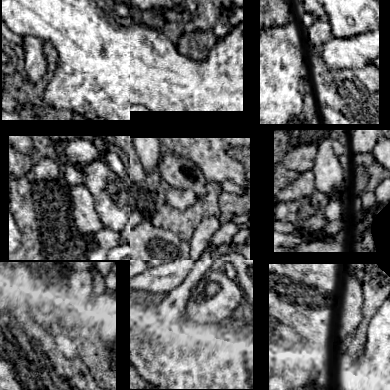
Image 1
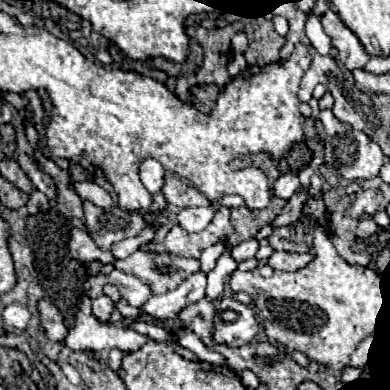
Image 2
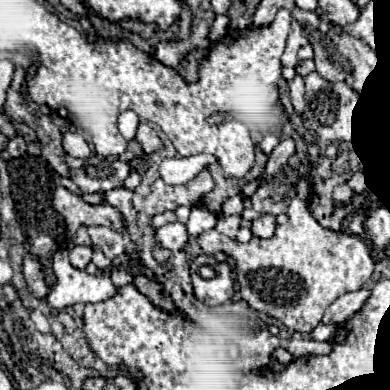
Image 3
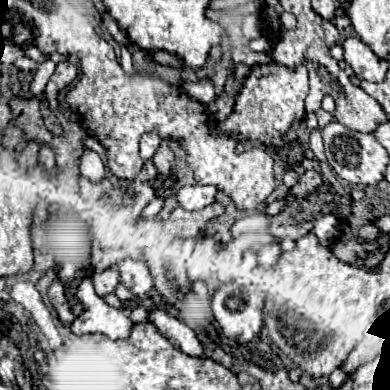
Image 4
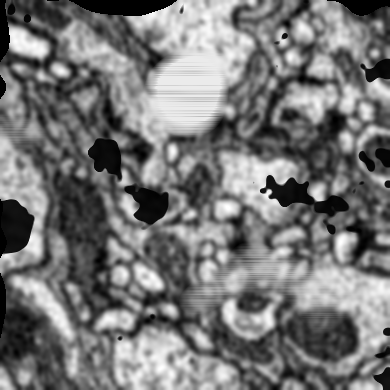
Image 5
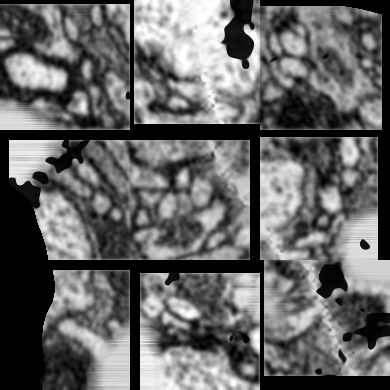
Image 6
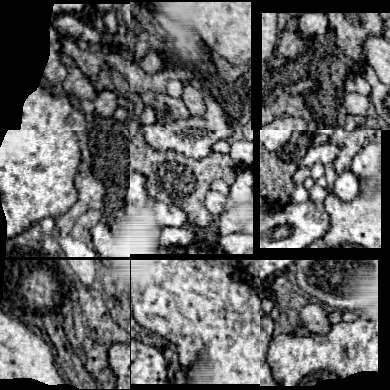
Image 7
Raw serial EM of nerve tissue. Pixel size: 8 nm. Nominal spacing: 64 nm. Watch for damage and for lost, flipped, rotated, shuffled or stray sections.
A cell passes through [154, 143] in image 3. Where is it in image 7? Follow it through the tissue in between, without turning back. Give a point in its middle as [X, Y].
[193, 99]

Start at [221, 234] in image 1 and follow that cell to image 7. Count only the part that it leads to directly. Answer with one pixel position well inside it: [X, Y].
[326, 153]

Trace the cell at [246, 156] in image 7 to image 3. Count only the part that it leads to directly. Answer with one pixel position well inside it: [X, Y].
[177, 171]

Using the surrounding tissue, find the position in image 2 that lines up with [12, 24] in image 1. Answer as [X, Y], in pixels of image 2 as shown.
[0, 79]

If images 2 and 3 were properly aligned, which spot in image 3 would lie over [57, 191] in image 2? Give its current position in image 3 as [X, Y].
[35, 139]

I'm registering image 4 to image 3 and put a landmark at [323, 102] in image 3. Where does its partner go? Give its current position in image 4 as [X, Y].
[340, 149]

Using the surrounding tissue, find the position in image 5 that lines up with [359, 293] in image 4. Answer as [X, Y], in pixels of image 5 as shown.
[384, 302]

